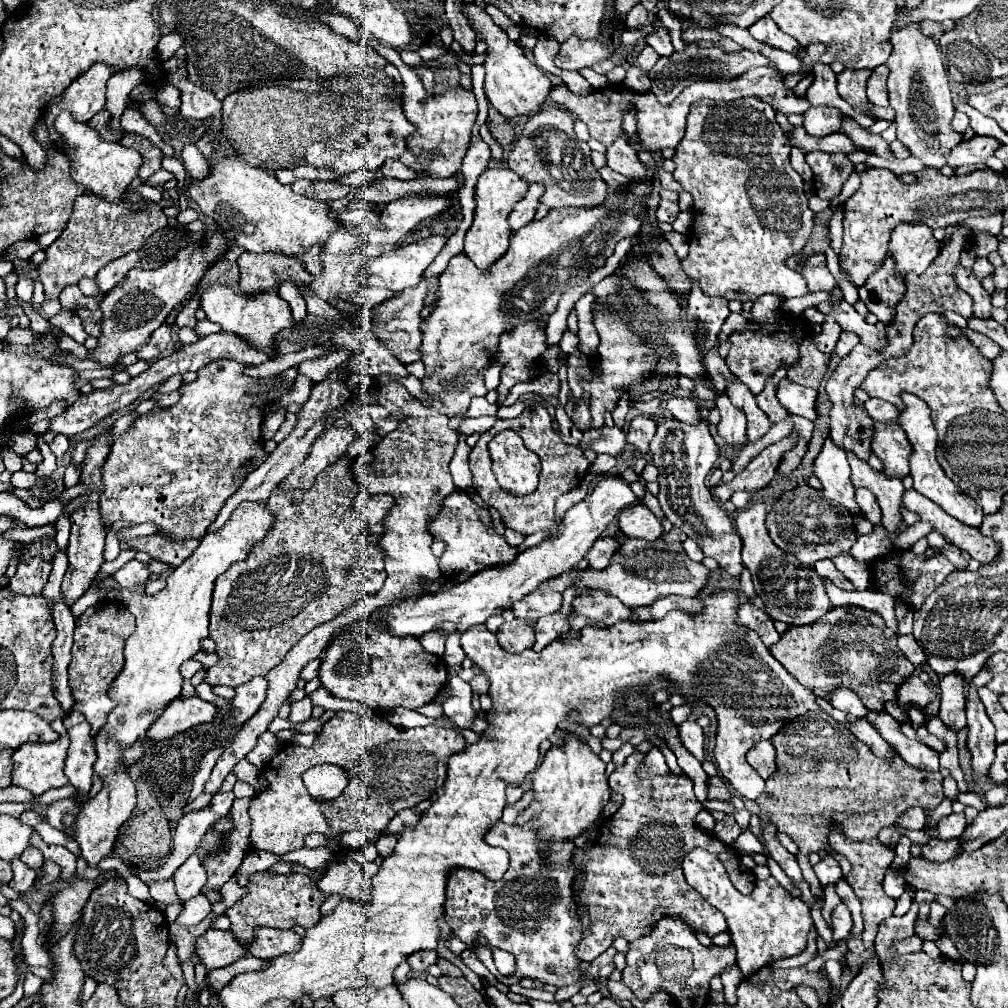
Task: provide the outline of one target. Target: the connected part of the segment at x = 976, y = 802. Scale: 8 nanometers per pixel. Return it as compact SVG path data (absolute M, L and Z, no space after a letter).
M959 793L957 801L963 803L966 806L971 806L978 810L979 812L984 811L988 806L981 800L980 796L977 793Z

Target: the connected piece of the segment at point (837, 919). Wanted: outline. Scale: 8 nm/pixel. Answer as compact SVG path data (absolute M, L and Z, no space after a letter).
M841 902L835 906L833 914L831 914L831 922L833 922L833 936L835 936L835 942L845 938L851 928L853 928L853 920L851 920L851 912L847 910L847 906Z

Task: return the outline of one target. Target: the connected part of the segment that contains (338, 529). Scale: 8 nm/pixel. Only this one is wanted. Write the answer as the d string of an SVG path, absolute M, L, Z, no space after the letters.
M341 458L337 464L321 472L307 492L285 494L277 488L271 492L267 504L277 518L273 532L269 532L261 544L253 546L247 560L233 564L215 580L209 638L215 640L215 654L219 656L219 664L207 668L207 684L241 686L255 676L267 676L269 670L281 664L285 654L307 632L333 620L333 616L341 614L355 600L363 598L365 594L373 594L383 586L385 570L379 560L381 554L371 556L369 566L365 564L365 534L369 546L381 549L378 547L379 536L365 530L363 518L353 512L353 498L357 492L359 484L349 474L349 458Z

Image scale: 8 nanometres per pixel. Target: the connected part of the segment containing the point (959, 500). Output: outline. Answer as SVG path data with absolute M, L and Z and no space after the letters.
M905 394L903 396L905 402L905 410L899 414L899 424L905 430L911 446L913 446L913 456L911 456L911 476L915 482L915 490L923 496L927 496L929 500L933 500L937 506L941 506L949 516L957 518L959 522L979 528L983 522L983 512L981 506L977 506L977 502L973 498L969 498L967 494L963 494L943 472L943 468L939 466L937 458L935 458L935 448L937 448L937 432L933 428L931 422L931 412L929 406L925 406L925 402L913 394Z

